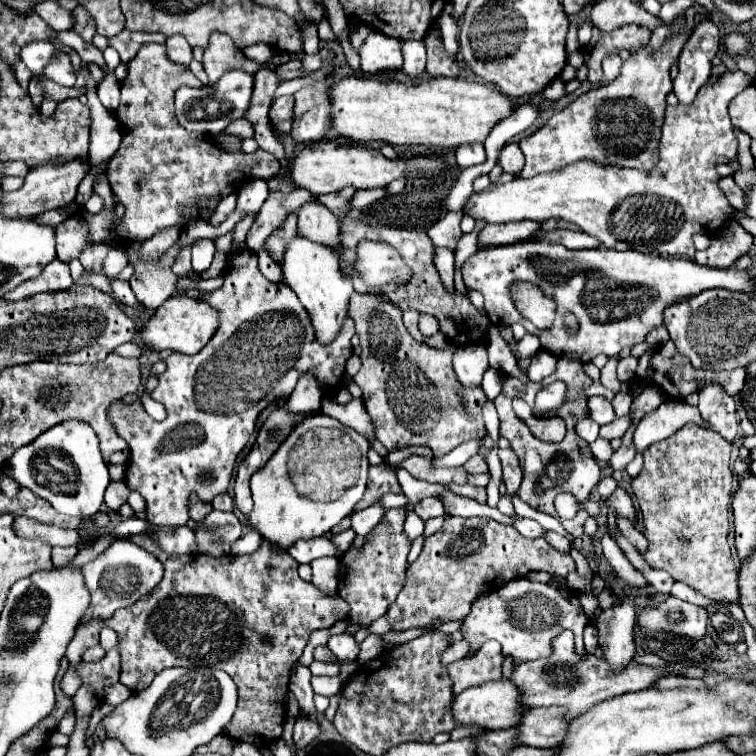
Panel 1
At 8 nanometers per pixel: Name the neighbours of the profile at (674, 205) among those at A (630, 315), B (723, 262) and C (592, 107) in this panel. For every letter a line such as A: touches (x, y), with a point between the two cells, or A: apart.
A: touches (647, 253)
B: touches (721, 226)
C: touches (611, 164)

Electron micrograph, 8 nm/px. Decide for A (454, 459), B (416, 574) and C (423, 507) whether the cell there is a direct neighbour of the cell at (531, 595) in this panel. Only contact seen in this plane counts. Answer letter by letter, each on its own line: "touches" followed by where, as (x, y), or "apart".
A: apart
B: touches (491, 591)
C: apart

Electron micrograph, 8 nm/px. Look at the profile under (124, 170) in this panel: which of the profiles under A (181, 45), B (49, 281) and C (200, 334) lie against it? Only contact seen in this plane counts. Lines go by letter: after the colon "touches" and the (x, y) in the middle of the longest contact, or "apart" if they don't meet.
A: touches (171, 59)
B: touches (61, 259)
C: touches (164, 301)

